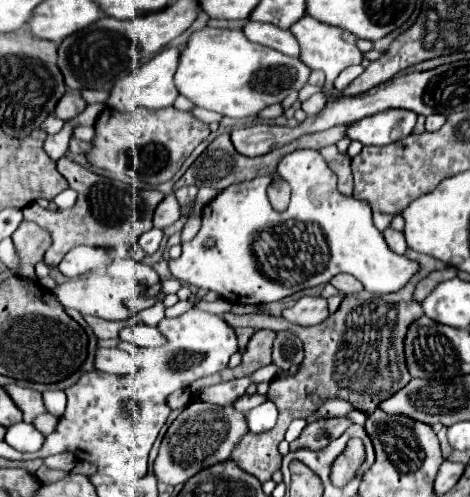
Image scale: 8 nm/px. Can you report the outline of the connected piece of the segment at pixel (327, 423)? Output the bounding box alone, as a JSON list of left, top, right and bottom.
[290,418,350,450]

